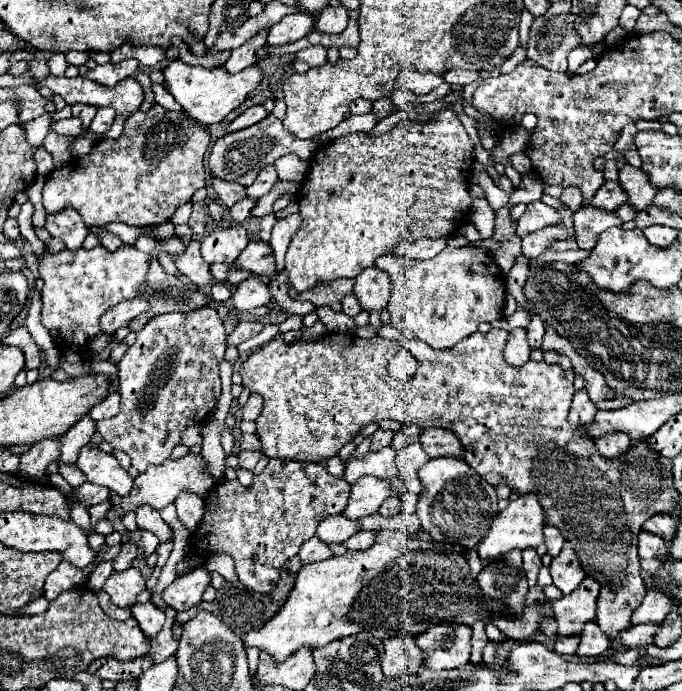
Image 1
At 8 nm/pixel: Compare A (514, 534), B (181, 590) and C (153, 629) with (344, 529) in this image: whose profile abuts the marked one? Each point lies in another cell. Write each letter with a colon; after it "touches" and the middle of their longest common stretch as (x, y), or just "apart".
A: apart
B: apart
C: apart

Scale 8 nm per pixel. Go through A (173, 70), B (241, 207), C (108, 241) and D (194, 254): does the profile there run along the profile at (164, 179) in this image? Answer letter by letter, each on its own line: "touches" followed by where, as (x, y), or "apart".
A: touches (193, 120)
B: apart
C: touches (95, 225)
D: apart

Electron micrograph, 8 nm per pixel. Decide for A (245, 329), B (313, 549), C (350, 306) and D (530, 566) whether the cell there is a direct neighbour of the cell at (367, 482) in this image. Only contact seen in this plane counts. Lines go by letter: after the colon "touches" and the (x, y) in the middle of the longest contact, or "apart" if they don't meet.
A: apart
B: apart
C: apart
D: apart

